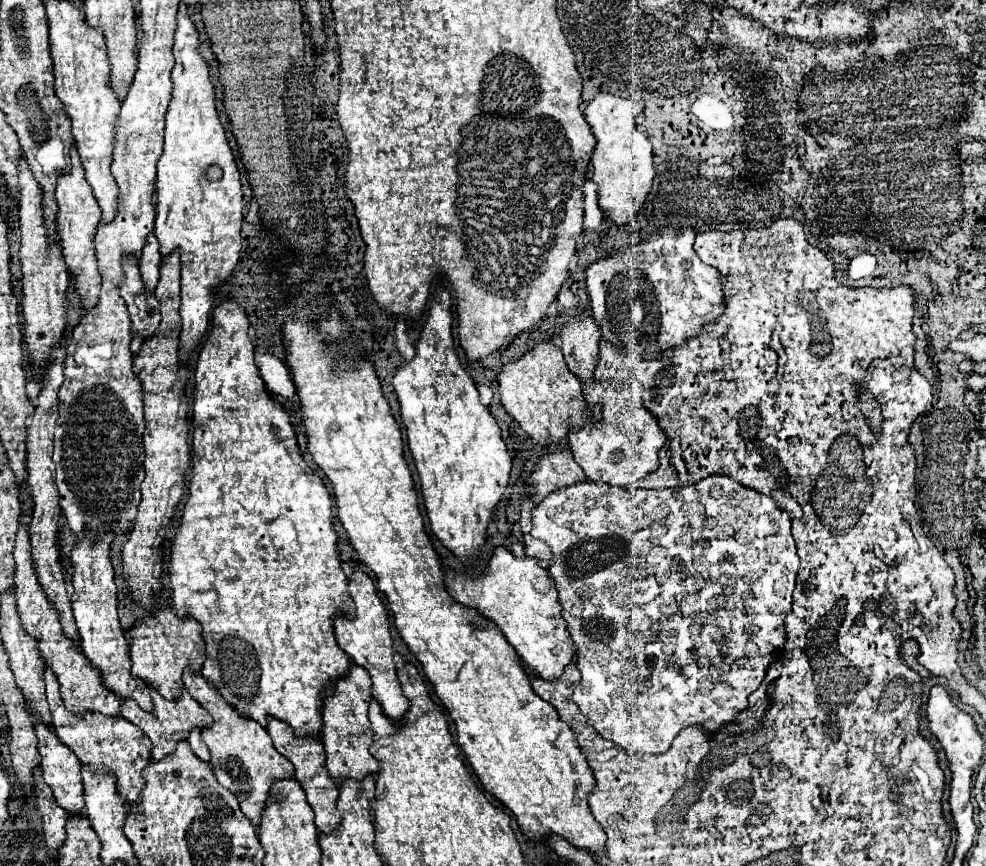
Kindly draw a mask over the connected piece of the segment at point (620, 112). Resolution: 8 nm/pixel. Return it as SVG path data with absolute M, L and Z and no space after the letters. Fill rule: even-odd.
M599 91L583 111L597 139L595 151L591 155L591 165L593 165L591 179L599 185L599 207L615 225L629 225L633 221L655 177L651 143L647 135L635 127L639 111L641 107L635 101L615 97L603 91Z

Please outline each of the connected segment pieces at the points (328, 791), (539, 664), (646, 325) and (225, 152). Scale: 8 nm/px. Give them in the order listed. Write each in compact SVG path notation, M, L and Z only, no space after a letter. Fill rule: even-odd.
M275 717L267 719L267 731L269 731L277 751L281 755L285 755L295 765L295 779L299 783L303 783L303 789L307 793L307 803L315 811L315 825L317 825L317 829L323 831L323 833L329 833L339 823L339 815L337 815L337 809L335 809L335 801L337 801L339 791L337 791L335 781L327 773L325 751L323 751L321 739L319 737L297 737L287 723L283 723L283 721L275 719Z
M495 547L481 575L469 579L463 571L445 569L445 585L459 605L479 609L481 615L495 621L505 639L515 647L527 671L543 679L555 679L563 673L565 665L569 665L575 647L569 639L567 623L561 617L559 593L553 577L537 565L537 559L515 557L505 547Z
M667 223L657 227L641 243L623 247L615 253L607 253L585 269L587 275L587 293L591 299L593 317L597 317L603 339L625 349L639 351L643 355L655 355L667 347L679 347L685 337L701 331L705 323L711 323L717 315L723 313L723 289L719 271L711 265L705 265L693 251L697 229L683 227L679 223Z
M185 1L179 3L177 13L177 33L173 55L177 65L173 67L173 99L165 117L165 151L157 163L157 219L155 219L155 235L161 245L161 255L171 253L173 249L181 251L181 351L183 357L189 357L189 351L203 337L209 313L213 307L213 287L227 281L233 273L233 267L239 259L241 251L241 223L243 223L243 195L239 183L239 169L233 157L233 151L227 143L225 129L219 121L219 111L215 105L215 87L211 85L211 67L199 53L199 35L191 21L189 7ZM209 165L219 165L223 169L223 177L219 181L207 181L205 171Z

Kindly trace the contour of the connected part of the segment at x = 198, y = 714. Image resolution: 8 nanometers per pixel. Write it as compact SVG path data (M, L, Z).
M147 685L149 695L153 699L153 711L147 713L143 711L133 699L121 699L121 715L133 723L137 723L137 727L141 727L141 731L145 731L145 735L153 741L153 751L151 755L155 759L163 759L165 755L169 755L169 751L175 749L175 743L181 739L187 739L189 731L193 727L205 727L205 723L209 723L209 713L189 695L189 691L185 687L181 687L181 695L177 699L165 699L163 695L159 695L159 691L151 685Z

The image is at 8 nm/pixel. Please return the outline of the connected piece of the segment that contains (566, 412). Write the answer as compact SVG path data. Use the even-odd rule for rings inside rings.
M543 339L527 349L517 361L501 367L497 377L501 405L521 425L521 429L541 445L557 443L567 437L569 427L579 427L587 419L587 403L577 375L573 375L555 339Z

